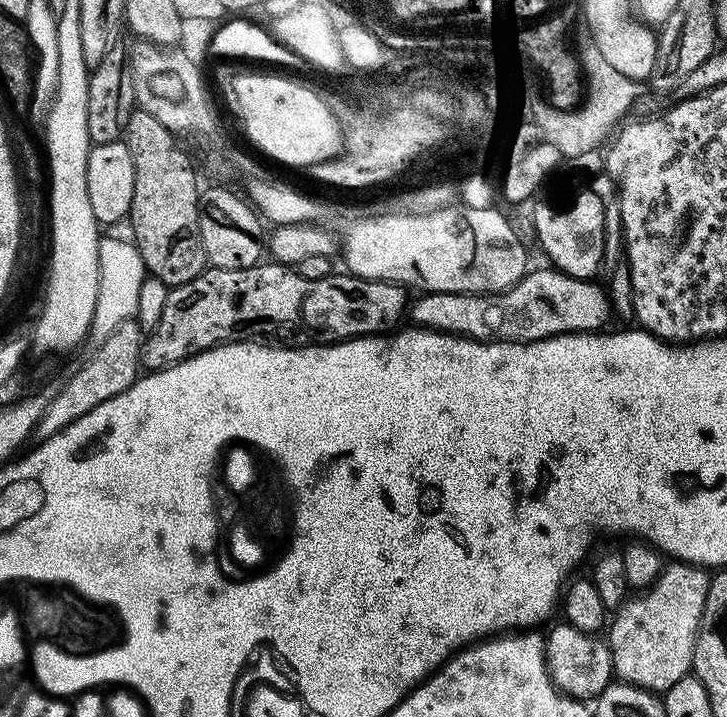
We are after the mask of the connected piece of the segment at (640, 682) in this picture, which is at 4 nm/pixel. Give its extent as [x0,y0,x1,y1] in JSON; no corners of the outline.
[606,562,710,694]

